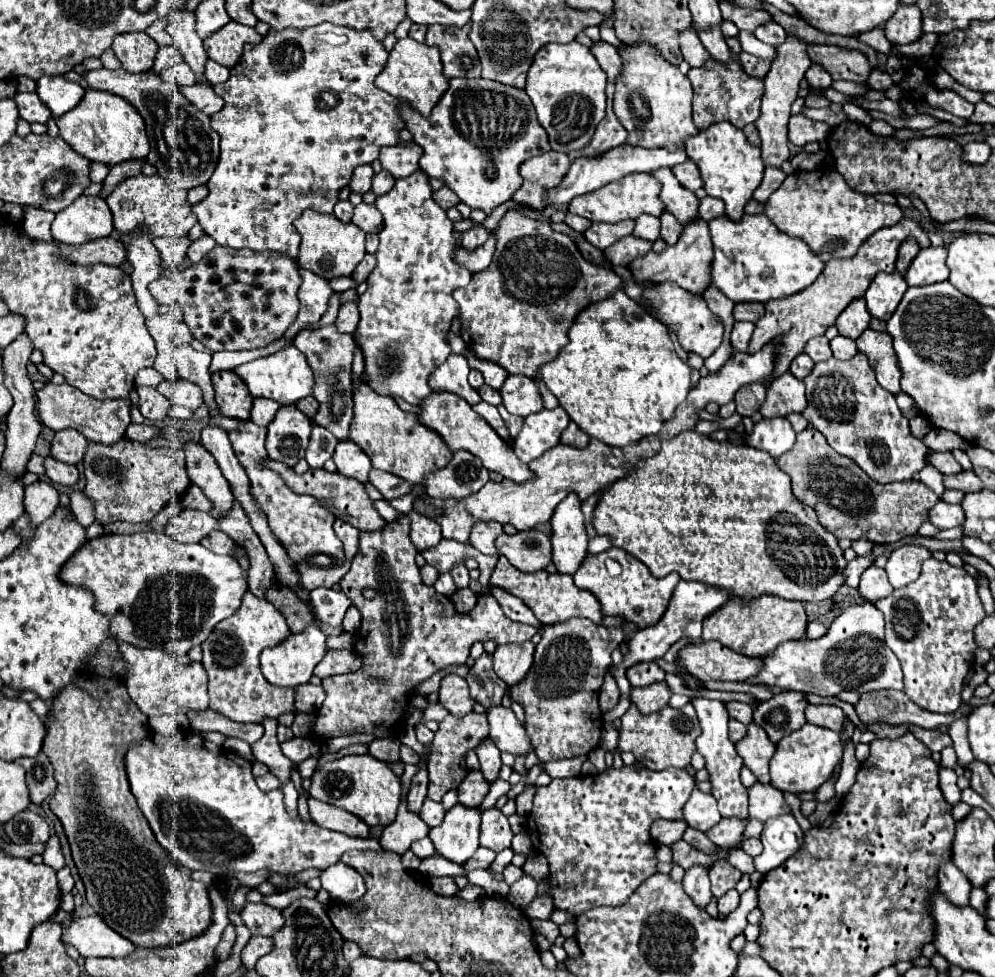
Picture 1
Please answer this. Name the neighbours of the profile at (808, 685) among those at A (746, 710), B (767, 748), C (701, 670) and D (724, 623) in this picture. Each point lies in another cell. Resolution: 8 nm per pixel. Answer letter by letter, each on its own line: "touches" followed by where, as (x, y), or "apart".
A: apart
B: apart
C: touches (758, 671)
D: touches (782, 643)

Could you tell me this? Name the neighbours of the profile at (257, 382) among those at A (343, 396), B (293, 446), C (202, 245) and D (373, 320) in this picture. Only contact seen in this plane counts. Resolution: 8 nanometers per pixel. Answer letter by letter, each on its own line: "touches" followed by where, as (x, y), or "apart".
A: touches (307, 363)
B: touches (288, 404)
C: apart
D: apart

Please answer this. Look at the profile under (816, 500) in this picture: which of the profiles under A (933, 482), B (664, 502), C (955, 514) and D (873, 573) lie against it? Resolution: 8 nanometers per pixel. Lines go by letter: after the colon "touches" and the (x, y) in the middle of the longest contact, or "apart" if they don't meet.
A: touches (929, 488)
B: touches (790, 486)
C: touches (931, 508)
D: apart

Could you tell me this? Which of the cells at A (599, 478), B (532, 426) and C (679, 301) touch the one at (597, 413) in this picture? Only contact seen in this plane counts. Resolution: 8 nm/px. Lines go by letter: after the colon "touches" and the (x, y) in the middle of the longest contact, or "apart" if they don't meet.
A: touches (617, 446)
B: touches (565, 411)
C: touches (658, 320)

